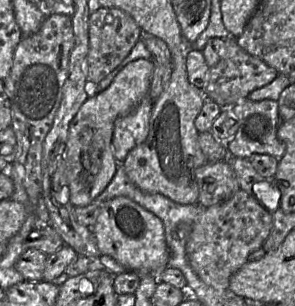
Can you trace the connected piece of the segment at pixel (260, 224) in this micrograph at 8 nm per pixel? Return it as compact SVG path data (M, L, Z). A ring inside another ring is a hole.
M240 189L229 199L205 209L186 242L188 262L205 284L216 290L227 290L232 275L248 262L253 251L263 246L272 226L271 213Z

